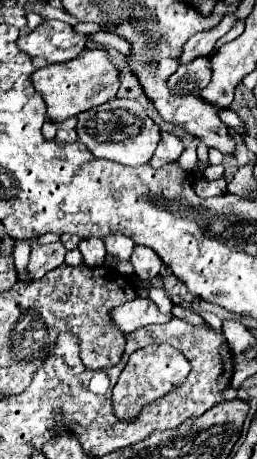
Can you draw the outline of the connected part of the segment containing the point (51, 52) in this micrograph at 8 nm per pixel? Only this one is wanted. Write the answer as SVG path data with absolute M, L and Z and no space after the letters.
M44 20L32 32L18 38L20 50L32 58L40 56L46 62L66 62L74 60L86 48L88 36L78 34L70 24L60 20Z

